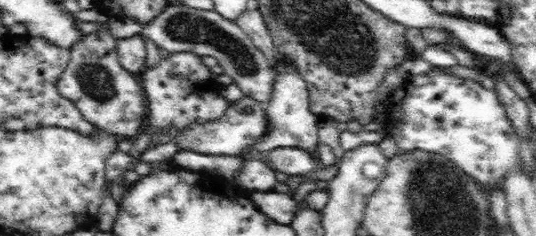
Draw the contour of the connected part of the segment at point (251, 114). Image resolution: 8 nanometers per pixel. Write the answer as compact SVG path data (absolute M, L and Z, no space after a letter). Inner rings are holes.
M242 97L230 102L225 111L214 119L194 119L186 123L182 129L178 129L174 137L177 151L193 151L210 155L238 153L246 143L258 139L264 133L264 125L266 125L264 106L250 97Z

